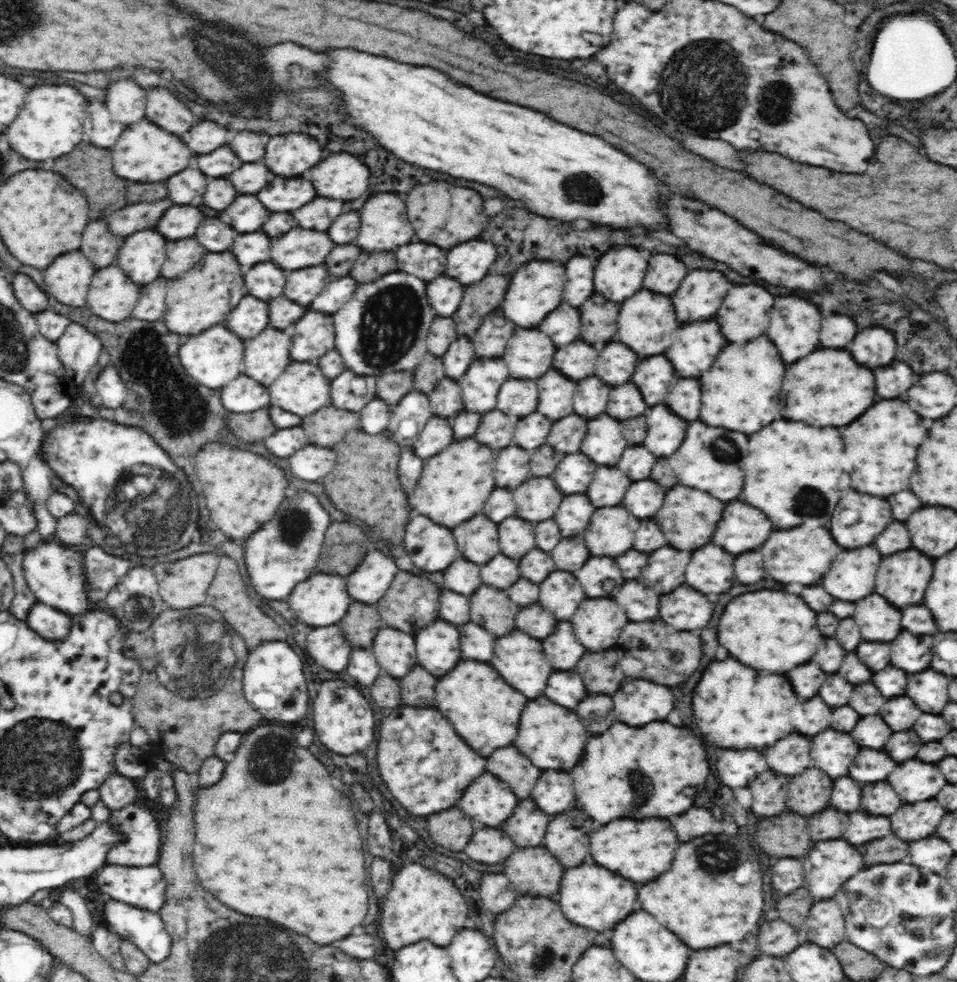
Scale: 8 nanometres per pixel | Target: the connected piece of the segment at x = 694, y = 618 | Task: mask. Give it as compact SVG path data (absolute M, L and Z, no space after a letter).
M682 584L660 598L660 616L676 630L704 628L714 612L714 604L688 584Z

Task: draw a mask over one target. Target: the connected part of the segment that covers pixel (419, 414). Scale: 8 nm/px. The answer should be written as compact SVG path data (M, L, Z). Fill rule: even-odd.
M409 392L404 395L404 398L400 400L398 406L392 406L392 414L388 420L388 429L392 432L398 430L399 424L403 420L414 420L418 430L424 428L426 420L432 416L432 410L430 410L430 402L424 394L420 392Z

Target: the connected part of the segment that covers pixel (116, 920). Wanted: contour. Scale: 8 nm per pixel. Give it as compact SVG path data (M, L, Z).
M110 897L104 904L104 914L112 932L132 941L151 963L159 963L169 955L171 936L159 912L140 909Z

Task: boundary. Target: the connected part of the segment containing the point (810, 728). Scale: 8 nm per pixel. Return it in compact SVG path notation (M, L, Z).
M814 696L804 704L796 706L792 714L792 726L802 734L814 736L830 726L830 718L832 718L832 708L826 706L820 696Z

